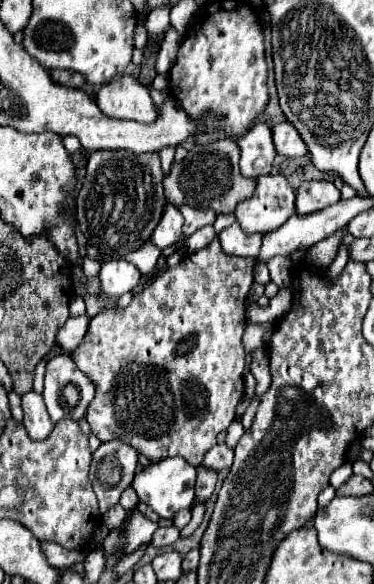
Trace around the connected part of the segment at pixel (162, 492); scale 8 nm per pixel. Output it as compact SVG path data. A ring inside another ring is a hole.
M173 456L173 458L163 458L155 464L149 464L145 468L141 468L135 478L133 478L133 488L139 496L141 502L145 502L147 506L151 506L161 518L173 518L173 514L177 510L183 510L183 508L191 508L193 504L193 484L195 484L195 478L197 478L197 468L191 466L187 460L179 458L179 456Z

